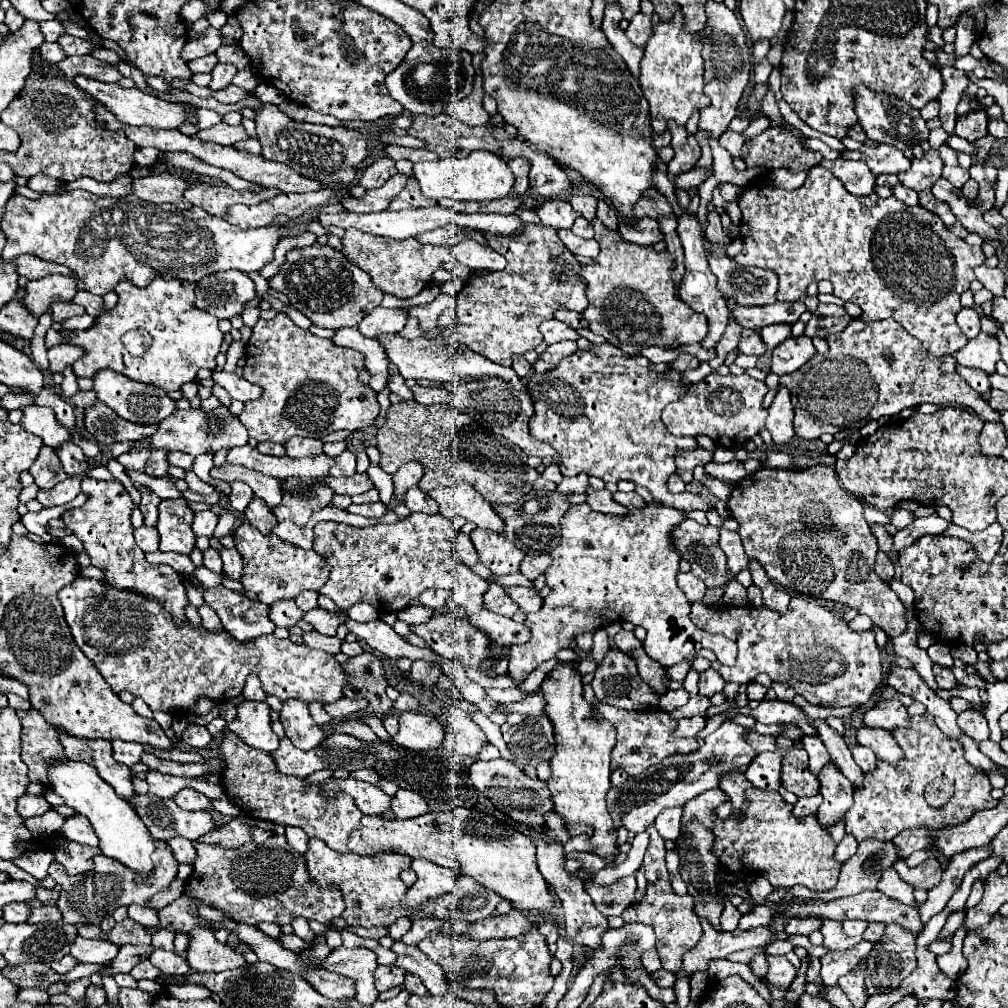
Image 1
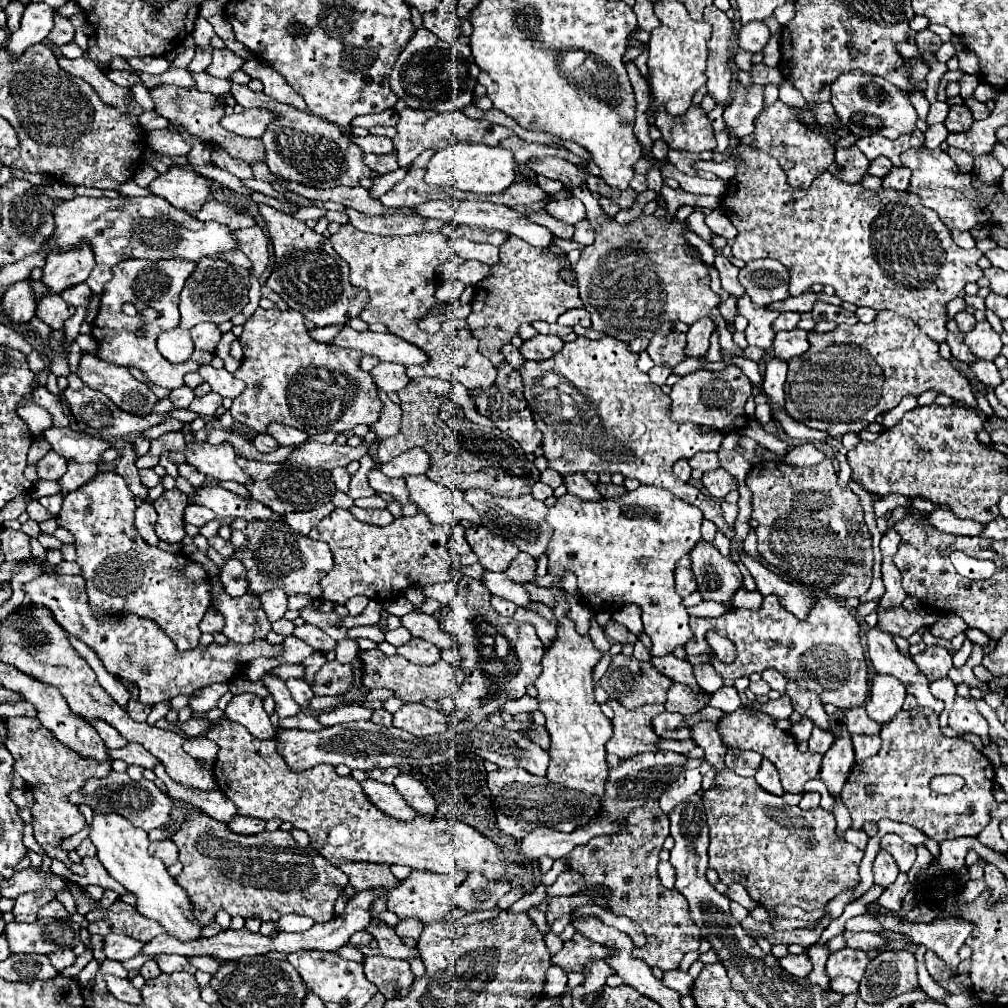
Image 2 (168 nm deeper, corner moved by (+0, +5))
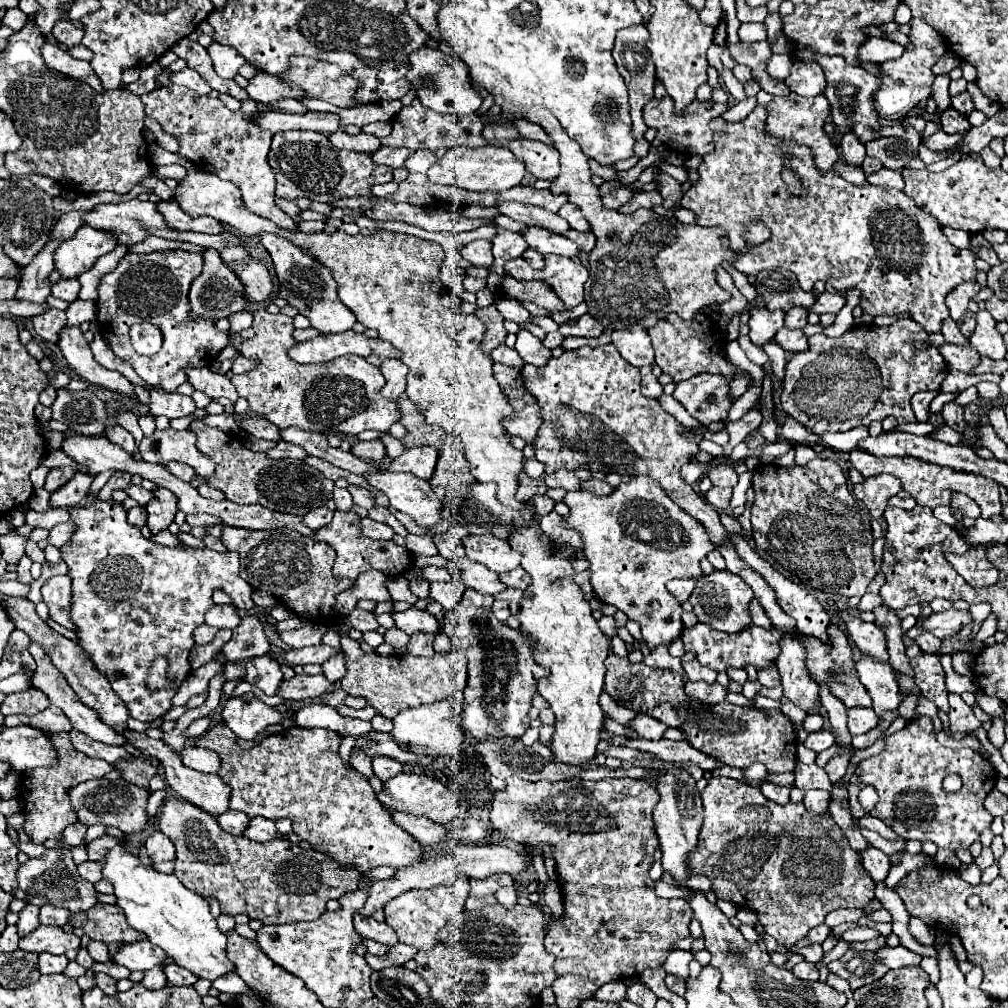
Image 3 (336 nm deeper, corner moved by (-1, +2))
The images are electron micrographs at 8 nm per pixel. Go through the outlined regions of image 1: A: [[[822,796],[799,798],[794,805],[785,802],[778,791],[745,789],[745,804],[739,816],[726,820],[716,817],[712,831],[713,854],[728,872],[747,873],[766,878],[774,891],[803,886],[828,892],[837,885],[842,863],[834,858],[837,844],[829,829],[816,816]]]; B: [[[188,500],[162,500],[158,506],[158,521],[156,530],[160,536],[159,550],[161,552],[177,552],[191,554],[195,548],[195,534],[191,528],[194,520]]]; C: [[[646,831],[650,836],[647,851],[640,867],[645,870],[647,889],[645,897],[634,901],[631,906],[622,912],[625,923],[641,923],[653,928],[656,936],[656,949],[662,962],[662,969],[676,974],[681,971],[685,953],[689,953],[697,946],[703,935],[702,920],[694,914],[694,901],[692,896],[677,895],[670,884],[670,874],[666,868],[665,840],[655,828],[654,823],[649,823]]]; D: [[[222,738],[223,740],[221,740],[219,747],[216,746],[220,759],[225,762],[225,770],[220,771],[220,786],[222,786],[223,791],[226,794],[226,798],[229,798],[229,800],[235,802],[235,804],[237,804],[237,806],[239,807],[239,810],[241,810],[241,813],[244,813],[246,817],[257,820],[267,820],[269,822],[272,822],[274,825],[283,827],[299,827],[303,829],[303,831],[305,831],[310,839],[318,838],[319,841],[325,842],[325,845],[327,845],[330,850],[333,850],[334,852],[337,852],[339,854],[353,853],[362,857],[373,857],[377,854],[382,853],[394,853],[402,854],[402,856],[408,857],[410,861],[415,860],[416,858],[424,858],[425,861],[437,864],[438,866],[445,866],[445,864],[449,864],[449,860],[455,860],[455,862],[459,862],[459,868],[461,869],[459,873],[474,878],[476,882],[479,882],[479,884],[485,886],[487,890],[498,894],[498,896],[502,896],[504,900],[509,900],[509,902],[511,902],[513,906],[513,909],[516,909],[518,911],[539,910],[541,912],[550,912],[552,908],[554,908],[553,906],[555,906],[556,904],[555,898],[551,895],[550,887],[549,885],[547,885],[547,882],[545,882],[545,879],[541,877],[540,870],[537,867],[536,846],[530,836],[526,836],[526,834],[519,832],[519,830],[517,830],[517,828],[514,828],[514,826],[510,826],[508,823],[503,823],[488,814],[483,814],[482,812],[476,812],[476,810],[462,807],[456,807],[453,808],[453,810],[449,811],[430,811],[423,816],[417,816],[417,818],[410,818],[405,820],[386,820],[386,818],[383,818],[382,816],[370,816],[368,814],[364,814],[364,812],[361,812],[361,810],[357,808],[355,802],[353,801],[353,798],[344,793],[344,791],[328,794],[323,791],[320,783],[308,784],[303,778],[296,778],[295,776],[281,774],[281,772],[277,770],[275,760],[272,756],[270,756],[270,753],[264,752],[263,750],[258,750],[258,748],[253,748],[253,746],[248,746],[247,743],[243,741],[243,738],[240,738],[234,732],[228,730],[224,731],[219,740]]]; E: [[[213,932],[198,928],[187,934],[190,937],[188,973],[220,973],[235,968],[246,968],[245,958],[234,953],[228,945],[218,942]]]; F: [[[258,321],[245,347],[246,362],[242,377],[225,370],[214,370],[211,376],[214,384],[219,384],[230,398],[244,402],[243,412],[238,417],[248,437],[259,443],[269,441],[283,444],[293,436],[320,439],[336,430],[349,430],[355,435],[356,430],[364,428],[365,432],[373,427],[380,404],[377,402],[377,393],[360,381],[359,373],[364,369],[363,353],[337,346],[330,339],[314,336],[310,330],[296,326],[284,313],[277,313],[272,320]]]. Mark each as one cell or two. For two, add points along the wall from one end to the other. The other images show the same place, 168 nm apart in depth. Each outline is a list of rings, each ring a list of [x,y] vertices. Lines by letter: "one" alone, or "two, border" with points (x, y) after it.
A: two, border (794, 805), (792, 812), (798, 816), (815, 815)
B: one
C: one
D: one
E: one
F: two, border (242, 377), (255, 384), (261, 390), (258, 398), (244, 402)

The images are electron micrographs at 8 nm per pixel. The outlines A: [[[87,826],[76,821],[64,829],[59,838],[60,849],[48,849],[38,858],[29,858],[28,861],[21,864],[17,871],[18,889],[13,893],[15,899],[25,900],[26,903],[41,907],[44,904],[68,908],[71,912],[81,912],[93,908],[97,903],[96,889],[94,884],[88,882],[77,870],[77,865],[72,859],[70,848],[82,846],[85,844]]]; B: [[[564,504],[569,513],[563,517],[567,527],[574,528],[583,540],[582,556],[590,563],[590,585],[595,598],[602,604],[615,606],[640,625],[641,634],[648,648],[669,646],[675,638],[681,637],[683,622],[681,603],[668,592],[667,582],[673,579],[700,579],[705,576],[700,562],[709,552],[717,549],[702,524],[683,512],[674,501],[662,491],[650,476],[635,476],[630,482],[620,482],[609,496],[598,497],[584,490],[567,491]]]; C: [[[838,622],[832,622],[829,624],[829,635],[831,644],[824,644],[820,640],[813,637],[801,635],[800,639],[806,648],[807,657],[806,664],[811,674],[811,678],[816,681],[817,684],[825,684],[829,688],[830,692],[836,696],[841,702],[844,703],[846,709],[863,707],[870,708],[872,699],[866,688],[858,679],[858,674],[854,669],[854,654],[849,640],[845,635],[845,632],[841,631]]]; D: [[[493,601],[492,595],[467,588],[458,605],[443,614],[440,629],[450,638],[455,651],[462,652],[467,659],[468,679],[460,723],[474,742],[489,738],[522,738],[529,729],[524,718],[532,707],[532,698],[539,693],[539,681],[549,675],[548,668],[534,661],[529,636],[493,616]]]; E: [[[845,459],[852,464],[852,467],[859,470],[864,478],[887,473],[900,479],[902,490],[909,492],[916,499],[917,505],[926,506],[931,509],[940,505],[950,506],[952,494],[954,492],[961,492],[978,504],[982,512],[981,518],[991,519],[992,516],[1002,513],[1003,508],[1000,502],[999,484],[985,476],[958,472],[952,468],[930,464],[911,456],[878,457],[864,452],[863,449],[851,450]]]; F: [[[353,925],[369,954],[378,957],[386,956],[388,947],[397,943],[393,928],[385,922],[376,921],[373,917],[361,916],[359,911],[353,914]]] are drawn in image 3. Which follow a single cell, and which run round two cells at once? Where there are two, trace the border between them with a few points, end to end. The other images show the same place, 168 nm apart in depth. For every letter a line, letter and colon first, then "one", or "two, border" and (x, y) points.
A: one
B: one
C: one
D: one
E: one
F: two, border (360, 936), (363, 935), (380, 943), (385, 943), (388, 946)

